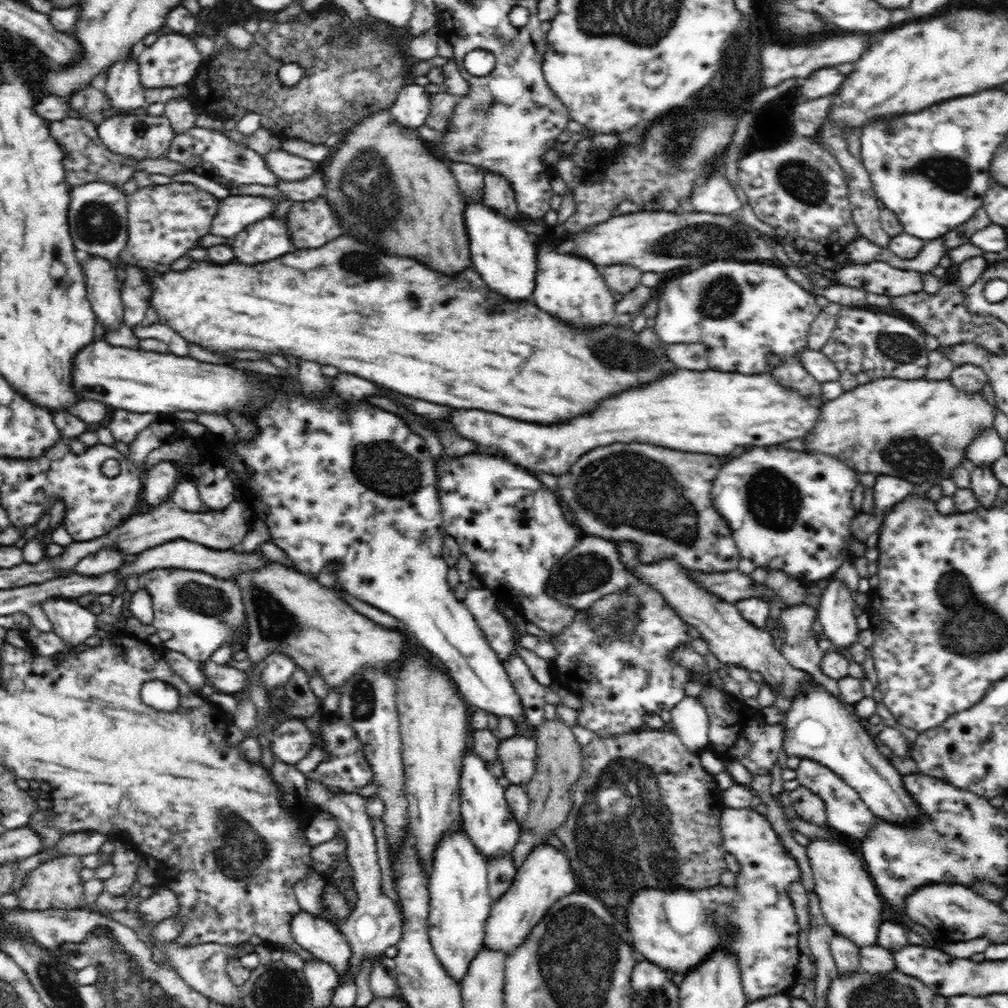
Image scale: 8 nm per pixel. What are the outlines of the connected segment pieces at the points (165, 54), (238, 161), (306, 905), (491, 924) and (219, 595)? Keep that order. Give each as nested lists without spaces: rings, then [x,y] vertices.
[[[179,32],[165,33],[158,36],[152,46],[145,46],[137,54],[139,77],[141,85],[146,88],[184,88],[195,77],[203,59],[197,51],[193,35],[180,34]]]
[[[194,126],[184,134],[175,134],[170,140],[170,148],[166,158],[184,165],[198,176],[203,176],[224,186],[242,186],[242,184],[262,184],[262,186],[278,186],[281,180],[266,165],[254,149],[232,141],[220,131]]]
[[[316,872],[306,874],[300,882],[294,884],[294,892],[301,910],[324,919],[324,907],[322,907],[322,903],[320,903],[320,900],[322,900],[322,894],[324,894],[324,880],[322,875]]]
[[[546,842],[534,846],[522,862],[522,866],[517,868],[512,886],[491,906],[485,924],[483,946],[490,950],[500,950],[505,956],[514,953],[532,932],[532,928],[546,916],[550,906],[556,904],[560,898],[572,894],[579,886],[566,851],[562,853]]]
[[[166,567],[139,574],[139,588],[150,595],[153,625],[161,644],[185,654],[194,662],[202,663],[212,658],[213,653],[226,642],[236,646],[244,636],[244,601],[242,589],[236,581],[202,571]]]

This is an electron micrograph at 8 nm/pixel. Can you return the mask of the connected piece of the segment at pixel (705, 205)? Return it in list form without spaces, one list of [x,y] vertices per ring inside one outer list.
[[[714,176],[692,190],[690,202],[695,212],[714,215],[732,215],[742,206],[728,179]]]

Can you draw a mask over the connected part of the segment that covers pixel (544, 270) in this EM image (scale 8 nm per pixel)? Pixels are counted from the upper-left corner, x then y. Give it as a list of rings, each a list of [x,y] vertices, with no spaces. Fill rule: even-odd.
[[[546,242],[538,248],[536,280],[531,302],[536,302],[540,310],[560,318],[562,322],[578,326],[580,330],[608,324],[616,315],[616,301],[610,293],[611,290],[594,264],[570,254],[558,254],[552,242]]]

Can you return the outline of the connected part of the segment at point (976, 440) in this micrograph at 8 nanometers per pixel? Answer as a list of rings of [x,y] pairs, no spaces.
[[[993,426],[981,430],[966,447],[966,464],[976,468],[991,466],[1005,453],[1005,443]]]

